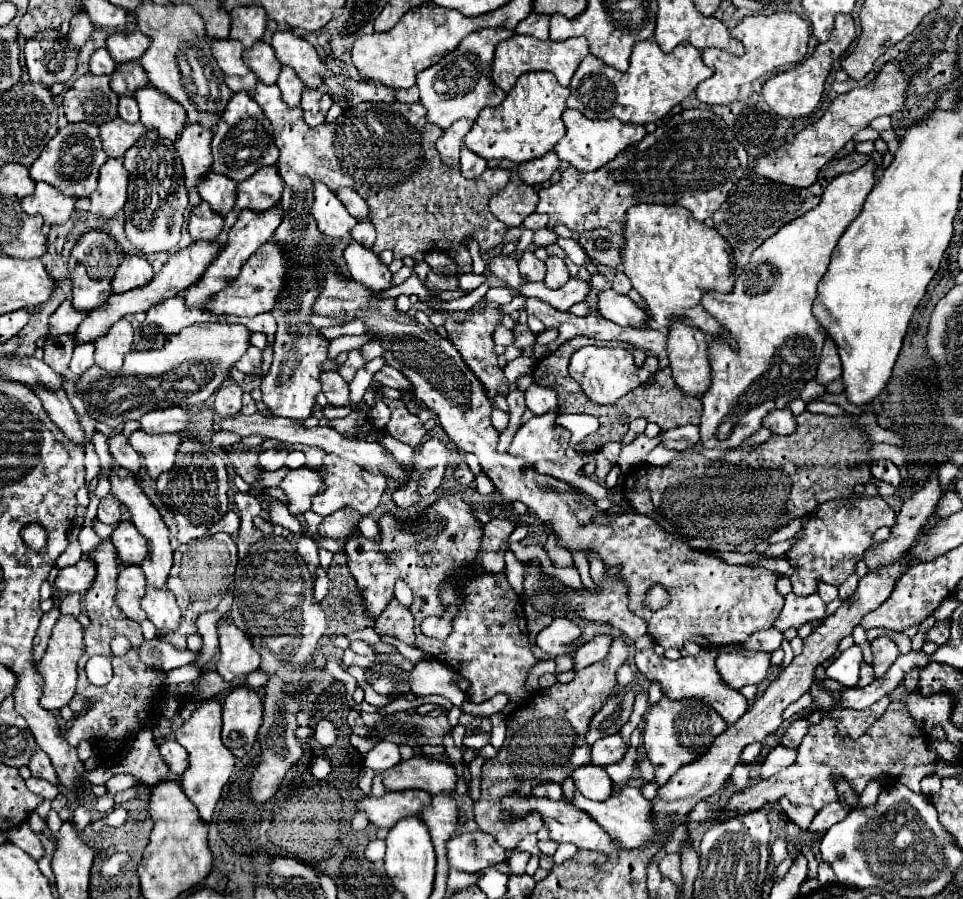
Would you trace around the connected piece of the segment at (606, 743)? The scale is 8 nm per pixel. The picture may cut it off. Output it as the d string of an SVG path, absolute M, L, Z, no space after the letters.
M615 733L615 735L599 739L595 745L591 745L591 763L601 765L601 767L617 763L623 759L625 751L627 751L627 747L625 747L623 739Z

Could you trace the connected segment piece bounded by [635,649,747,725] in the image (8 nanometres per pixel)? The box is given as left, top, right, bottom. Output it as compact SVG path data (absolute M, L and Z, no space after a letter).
M647 649L635 653L635 665L649 683L659 683L661 691L669 699L681 701L681 699L695 697L707 701L731 725L741 717L743 711L747 711L747 699L739 691L727 689L727 685L723 685L723 679L715 669L715 657L717 657L717 649L703 649L697 657L681 657L677 661L671 661L667 657L659 657L653 649Z

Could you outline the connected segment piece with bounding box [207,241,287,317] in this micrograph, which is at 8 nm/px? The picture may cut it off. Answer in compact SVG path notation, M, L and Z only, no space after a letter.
M267 241L255 255L247 259L239 277L231 281L231 285L223 293L211 299L211 305L207 305L207 309L211 313L233 313L239 317L255 317L259 313L271 311L275 305L275 297L283 287L283 273L287 273L287 269L283 269L283 253L279 253L279 249L275 249L275 245Z

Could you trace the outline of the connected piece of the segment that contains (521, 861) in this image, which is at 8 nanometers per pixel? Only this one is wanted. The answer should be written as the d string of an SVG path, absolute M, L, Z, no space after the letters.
M515 851L513 855L511 855L511 859L509 859L509 867L511 867L511 873L513 875L523 875L525 873L525 865L527 865L527 861L529 861L529 853L519 853L519 851Z

